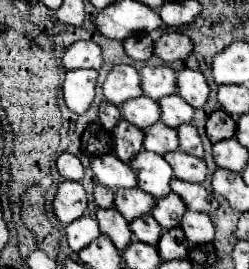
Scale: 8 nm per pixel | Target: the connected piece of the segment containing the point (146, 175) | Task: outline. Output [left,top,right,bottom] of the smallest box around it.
[128,150,172,198]

